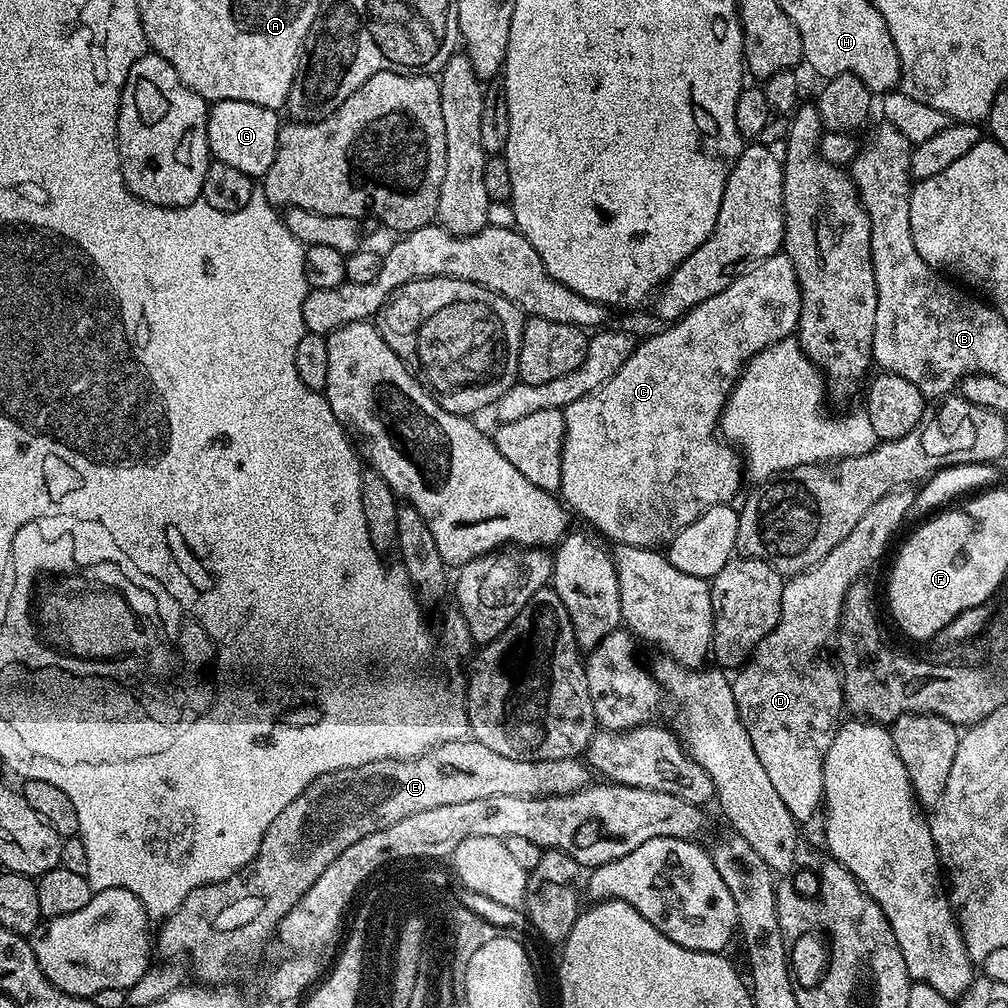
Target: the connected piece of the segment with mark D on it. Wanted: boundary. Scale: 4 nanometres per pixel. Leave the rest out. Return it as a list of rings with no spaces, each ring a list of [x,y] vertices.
[[[912,486],[896,488],[893,492],[886,493],[882,498],[878,498],[878,502],[874,502],[874,506],[870,506],[870,510],[866,510],[866,514],[862,514],[862,518],[858,521],[858,526],[854,526],[854,530],[850,530],[850,534],[846,534],[846,538],[842,538],[842,542],[838,542],[838,546],[834,546],[834,550],[830,550],[830,554],[826,554],[826,558],[819,560],[814,566],[810,566],[805,572],[798,572],[795,576],[785,579],[784,589],[782,590],[782,606],[780,607],[780,617],[776,625],[772,627],[772,631],[756,645],[756,649],[752,651],[748,658],[747,664],[743,665],[735,673],[734,679],[731,681],[732,693],[734,694],[734,702],[736,709],[740,715],[742,726],[746,730],[746,734],[750,740],[750,746],[754,746],[754,754],[758,754],[758,762],[762,762],[762,767],[766,769],[766,778],[770,778],[770,783],[774,785],[774,790],[778,794],[778,798],[782,798],[782,802],[786,806],[786,810],[790,810],[790,814],[797,822],[804,822],[812,815],[817,815],[818,809],[822,804],[824,795],[824,756],[828,752],[828,747],[834,735],[834,729],[837,727],[836,707],[841,707],[842,693],[840,690],[840,673],[837,665],[831,659],[824,657],[824,647],[829,647],[830,641],[833,639],[834,633],[840,622],[840,614],[844,608],[844,596],[848,593],[849,588],[861,579],[860,576],[880,555],[884,552],[884,547],[892,540],[892,535],[900,528],[900,523],[905,522],[911,504],[915,500],[917,489]]]

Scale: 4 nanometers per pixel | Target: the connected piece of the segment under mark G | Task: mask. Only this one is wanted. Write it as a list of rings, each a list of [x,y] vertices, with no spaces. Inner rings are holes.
[[[217,100],[208,109],[208,151],[215,159],[226,162],[226,166],[234,166],[234,170],[242,170],[242,174],[253,178],[263,178],[270,170],[270,162],[274,162],[276,147],[280,141],[282,120],[279,120],[277,109],[258,106],[254,102],[238,102],[237,100]]]

